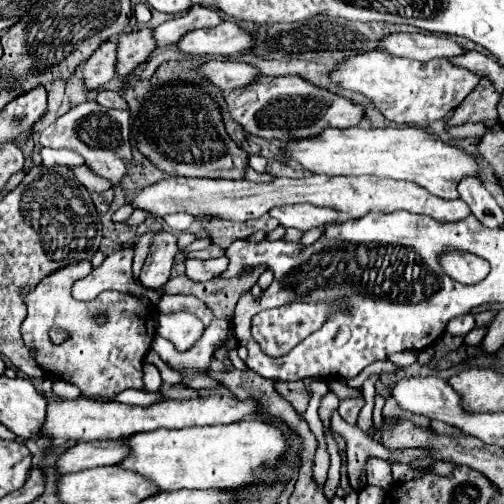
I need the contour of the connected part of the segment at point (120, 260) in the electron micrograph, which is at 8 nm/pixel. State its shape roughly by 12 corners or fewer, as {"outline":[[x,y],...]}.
{"outline":[[134,247],[112,251],[98,269],[74,283],[74,299],[102,291],[136,295],[158,305],[159,294],[134,283]]}

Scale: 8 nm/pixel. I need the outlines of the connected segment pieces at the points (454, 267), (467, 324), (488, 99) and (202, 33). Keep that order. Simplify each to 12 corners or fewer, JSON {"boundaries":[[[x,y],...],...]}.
{"boundaries":[[[450,251],[440,267],[458,283],[478,283],[490,263],[474,253]],[[474,315],[450,319],[446,333],[464,337],[476,327]],[[488,77],[456,107],[446,127],[498,119],[500,93]],[[236,23],[194,29],[178,43],[190,55],[232,55],[252,47]]]}

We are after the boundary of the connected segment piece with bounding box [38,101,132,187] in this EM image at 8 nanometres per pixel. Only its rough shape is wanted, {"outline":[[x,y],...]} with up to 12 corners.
{"outline":[[84,101],[38,143],[70,149],[118,187],[132,165],[128,119]]}

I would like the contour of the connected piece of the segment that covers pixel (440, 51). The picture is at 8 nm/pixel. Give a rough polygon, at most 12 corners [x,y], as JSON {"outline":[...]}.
{"outline":[[390,33],[378,49],[394,57],[428,61],[460,55],[452,39]]}

